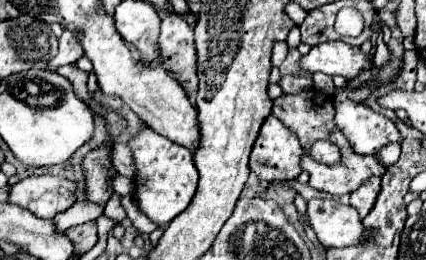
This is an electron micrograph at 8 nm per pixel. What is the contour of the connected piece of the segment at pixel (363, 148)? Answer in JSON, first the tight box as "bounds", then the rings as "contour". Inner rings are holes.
{"bounds":[333,90,401,154],"contour":[[[343,90],[335,94],[333,104],[335,124],[347,136],[357,154],[376,154],[389,143],[401,144],[401,135],[387,116],[377,114],[363,104],[351,102]]]}

